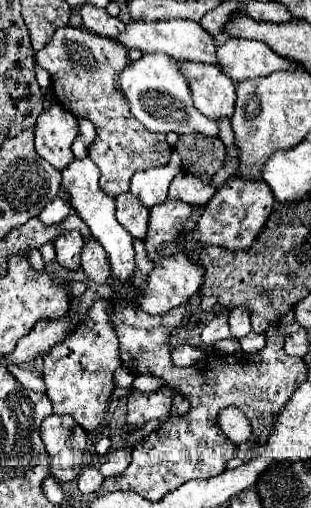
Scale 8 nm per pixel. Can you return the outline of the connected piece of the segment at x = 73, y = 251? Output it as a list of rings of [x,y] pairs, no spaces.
[[[78,230],[58,236],[54,240],[54,246],[56,246],[56,260],[64,268],[68,270],[80,268],[80,250],[84,246],[84,236]]]

